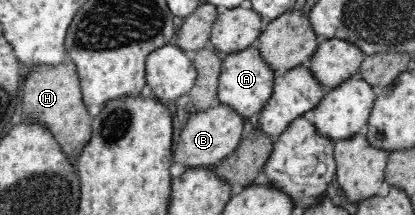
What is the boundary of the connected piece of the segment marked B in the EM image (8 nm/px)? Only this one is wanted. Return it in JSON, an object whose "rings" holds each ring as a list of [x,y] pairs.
{"rings":[[[221,101],[202,111],[193,111],[182,129],[176,149],[174,149],[173,162],[182,164],[186,169],[194,168],[195,165],[212,166],[216,169],[229,154],[238,148],[243,139],[243,126],[244,118],[228,104],[222,104]]]}

